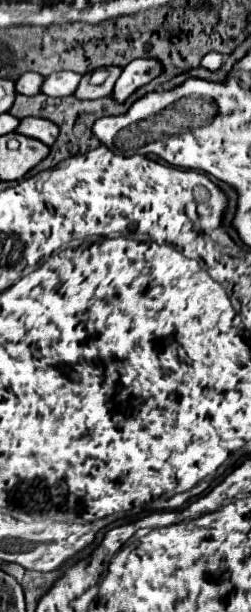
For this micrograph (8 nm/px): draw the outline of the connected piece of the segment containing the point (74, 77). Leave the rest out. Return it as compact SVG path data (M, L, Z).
M57 72L51 74L43 80L41 86L41 94L51 96L51 98L63 98L63 96L71 96L73 90L77 88L77 82L81 80L79 74L69 74L69 72Z

